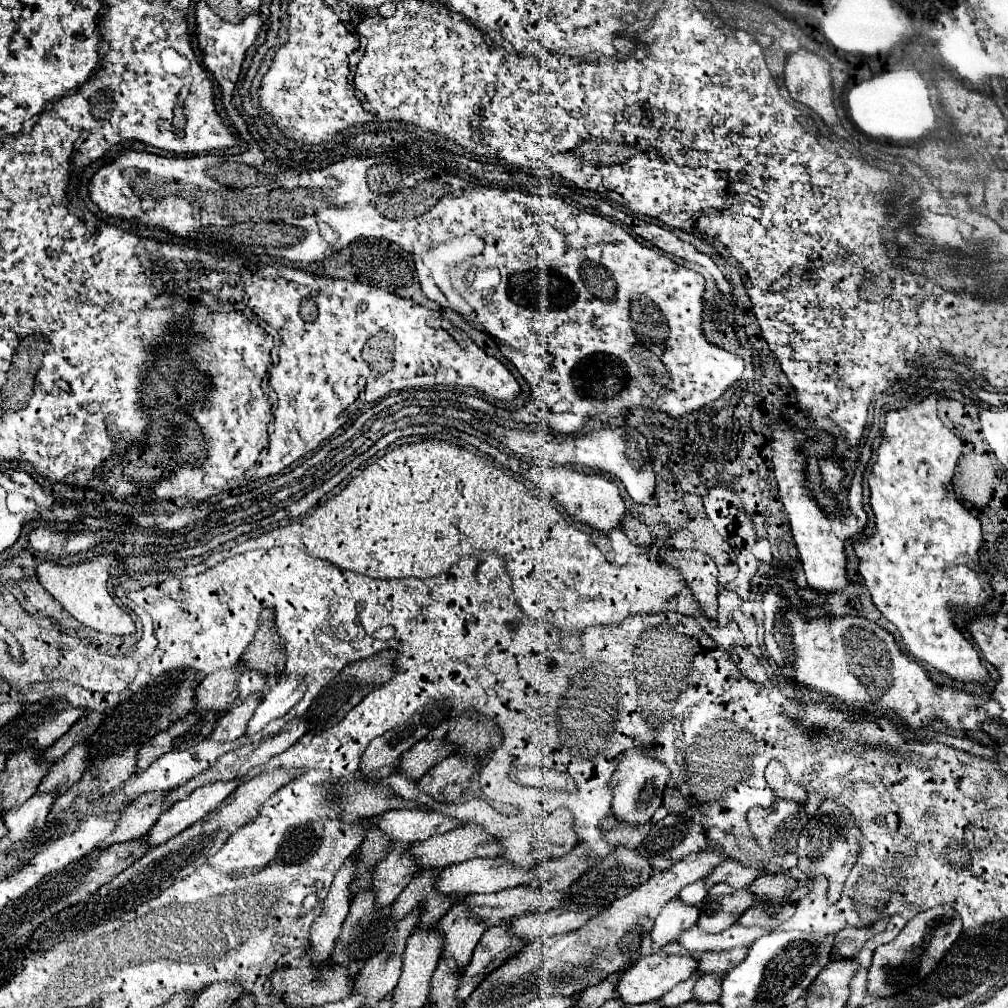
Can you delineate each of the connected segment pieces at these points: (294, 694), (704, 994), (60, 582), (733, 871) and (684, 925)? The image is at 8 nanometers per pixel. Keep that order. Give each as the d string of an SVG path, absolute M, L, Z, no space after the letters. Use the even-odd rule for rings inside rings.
M281 678L265 696L253 718L249 720L245 736L251 738L261 732L271 720L285 716L305 694L305 682L301 678Z
M705 974L695 984L695 1000L699 1002L715 1002L719 1000L719 990L725 974Z
M91 556L85 562L71 564L71 566L61 566L55 562L39 562L35 566L37 570L37 582L51 594L57 596L57 602L77 620L95 620L95 630L105 632L105 634L117 634L117 636L127 636L135 632L135 624L127 612L123 612L115 600L109 594L107 580L117 574L119 562L113 560L113 556Z
M725 860L723 864L719 864L707 878L705 878L705 884L707 886L715 886L719 882L727 882L731 888L745 888L749 884L753 884L753 880L761 876L761 870L757 868L749 868L749 866L743 866L741 862L737 860Z
M673 898L663 906L659 916L655 918L655 926L651 930L651 938L657 946L665 946L675 942L683 930L693 926L699 918L697 906L687 906L683 900Z

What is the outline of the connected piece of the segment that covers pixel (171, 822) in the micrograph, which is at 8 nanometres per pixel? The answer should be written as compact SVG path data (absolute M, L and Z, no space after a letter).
M243 780L233 782L213 782L211 786L201 786L195 790L195 794L187 796L183 802L175 802L165 814L159 818L159 822L149 830L147 842L151 846L159 846L167 842L169 838L177 836L181 830L189 828L203 816L207 816L211 810L215 810L235 788L239 788Z

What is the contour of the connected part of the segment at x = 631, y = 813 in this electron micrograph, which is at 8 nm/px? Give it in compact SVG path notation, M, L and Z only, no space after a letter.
M629 750L623 756L623 762L617 766L617 788L613 798L613 814L623 824L643 824L653 818L655 810L661 806L661 796L669 780L669 768L655 760L647 758L647 750Z

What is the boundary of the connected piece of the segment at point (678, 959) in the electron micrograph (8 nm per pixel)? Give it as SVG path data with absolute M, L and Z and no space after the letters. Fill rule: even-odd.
M649 954L639 958L621 978L619 986L617 986L617 994L619 1000L623 1004L643 1004L643 1002L651 1002L651 1000L659 1000L663 994L667 994L671 988L675 988L679 982L683 982L685 978L691 978L697 972L697 956L695 954Z

